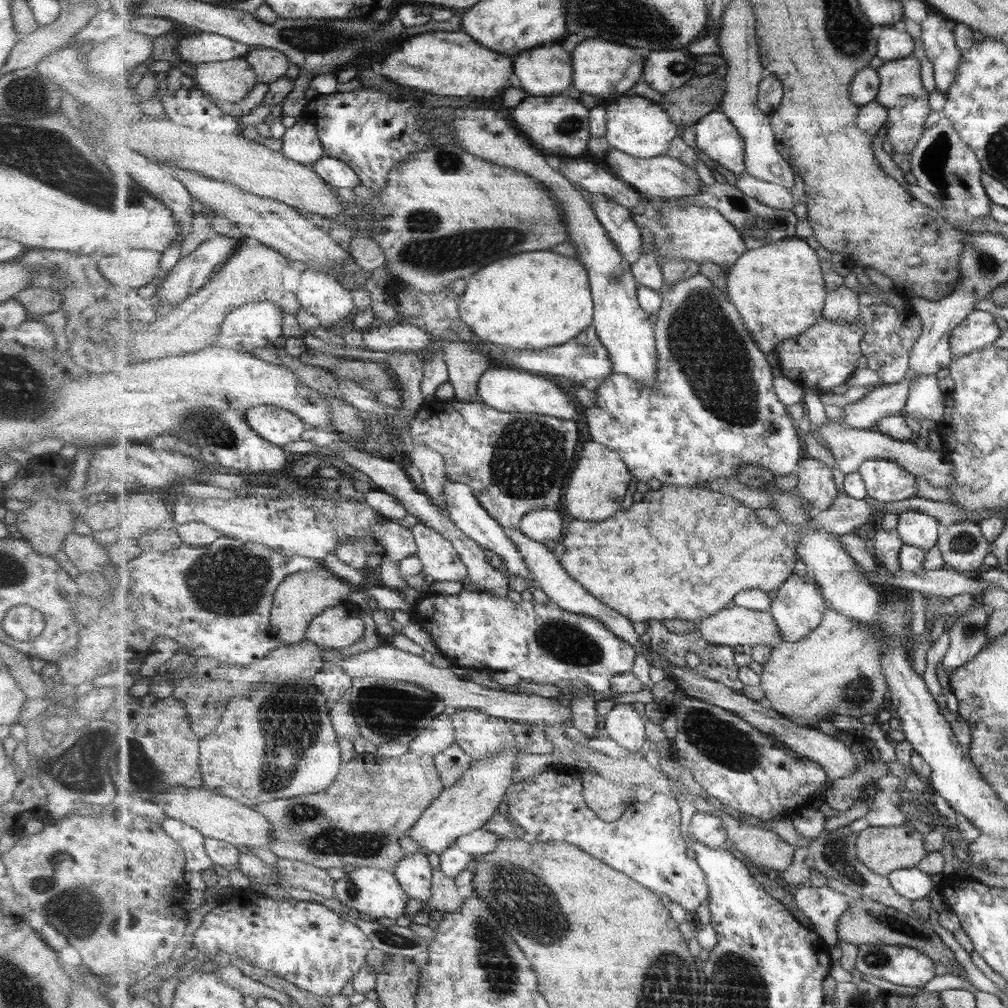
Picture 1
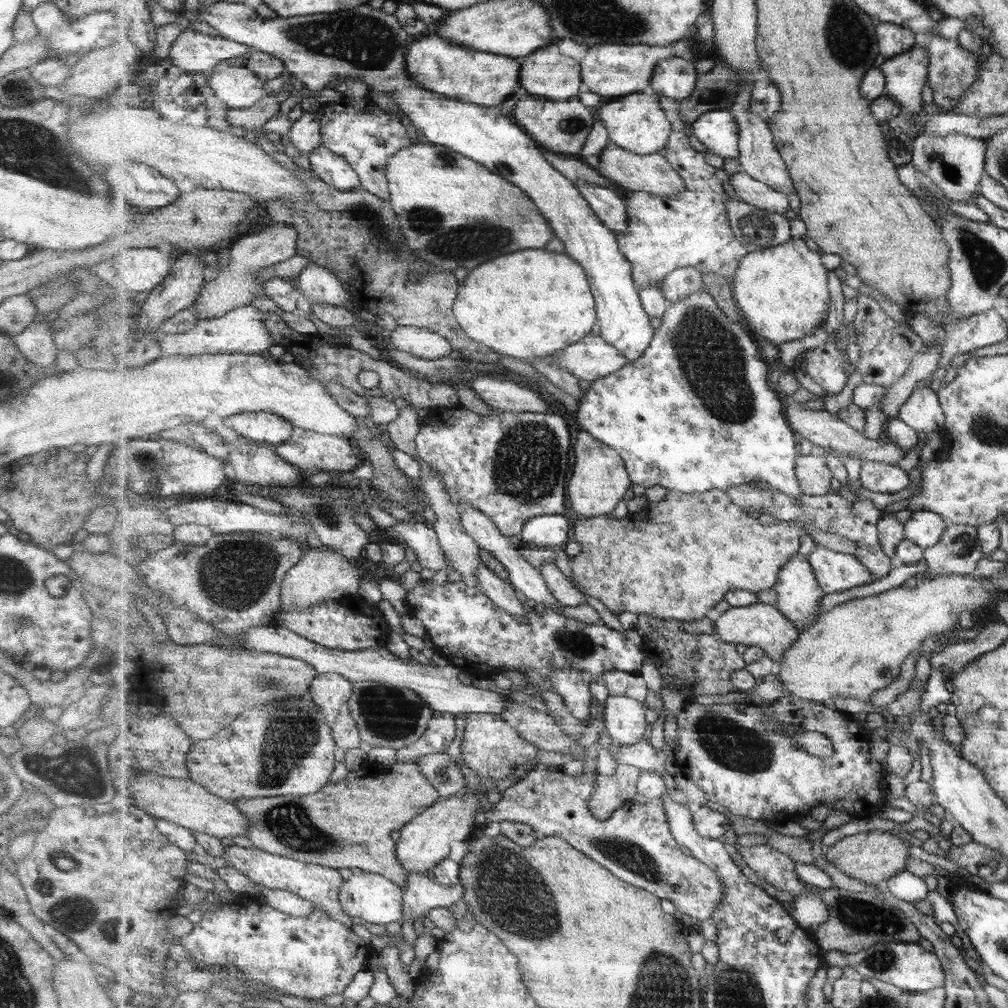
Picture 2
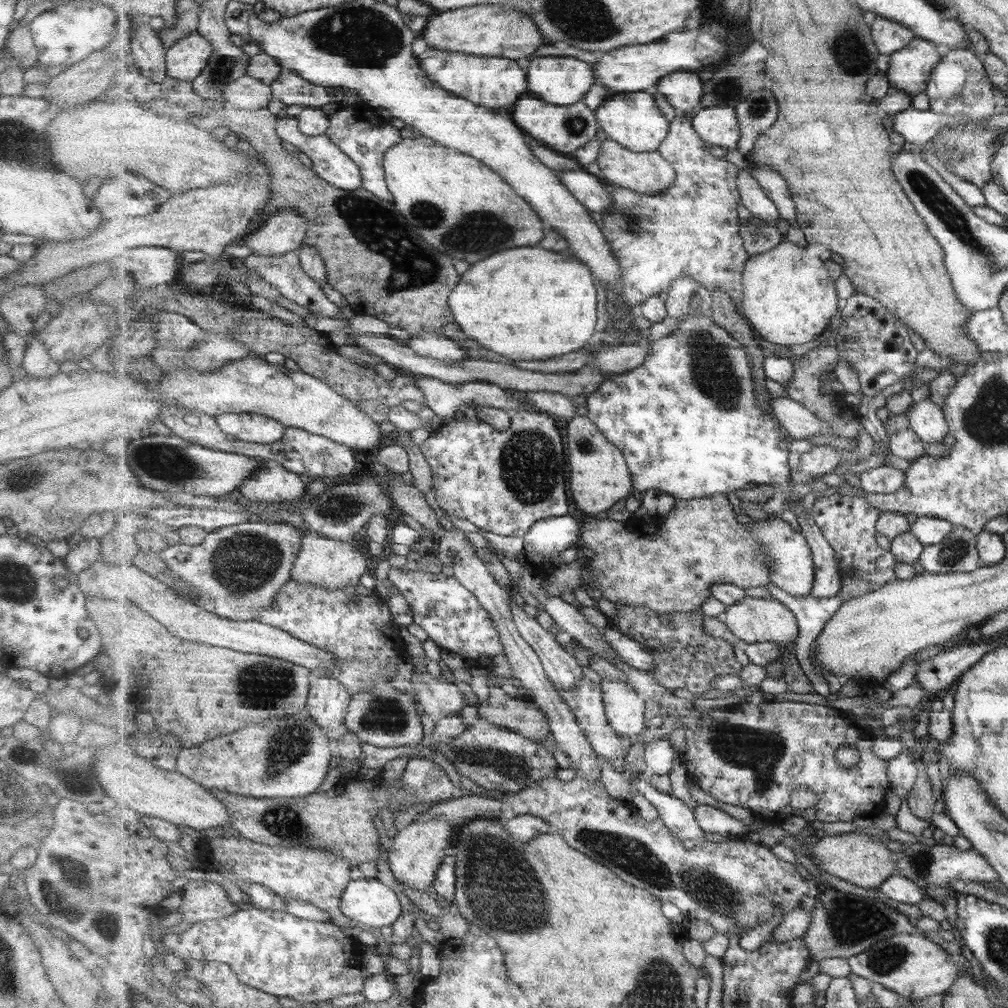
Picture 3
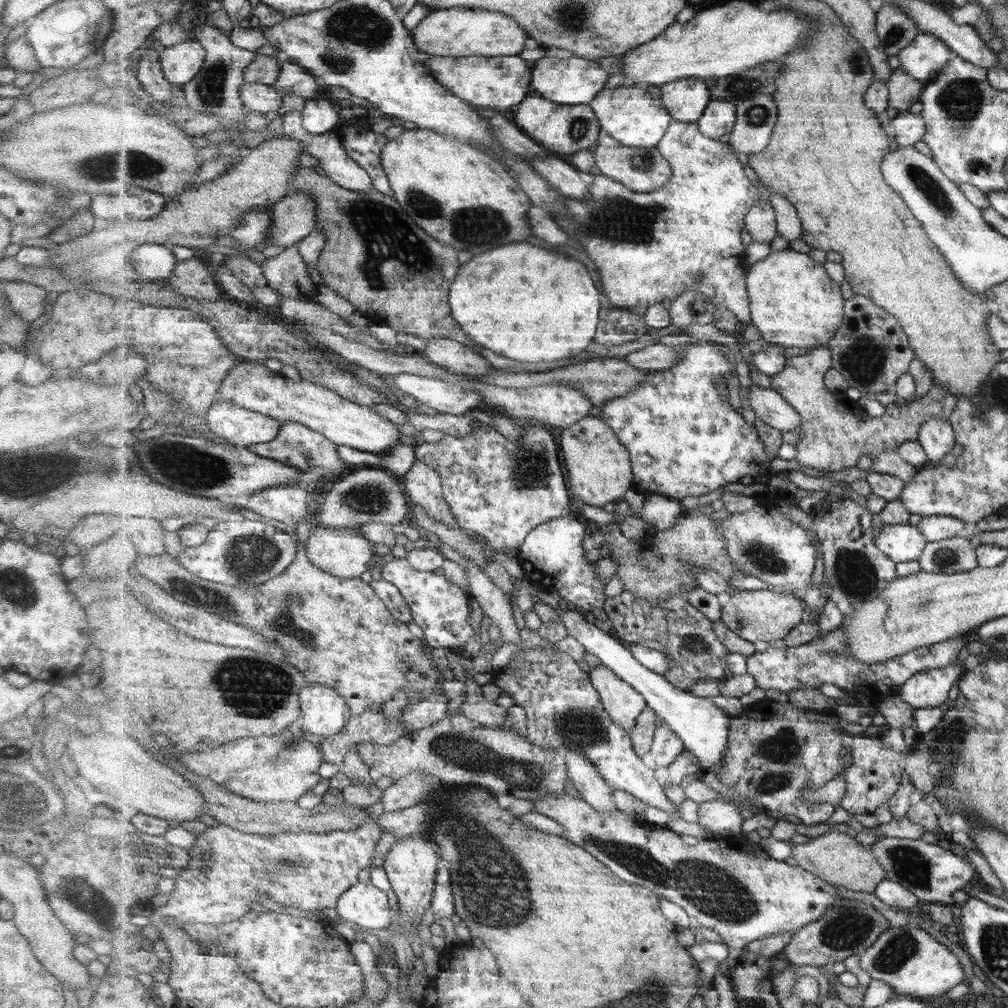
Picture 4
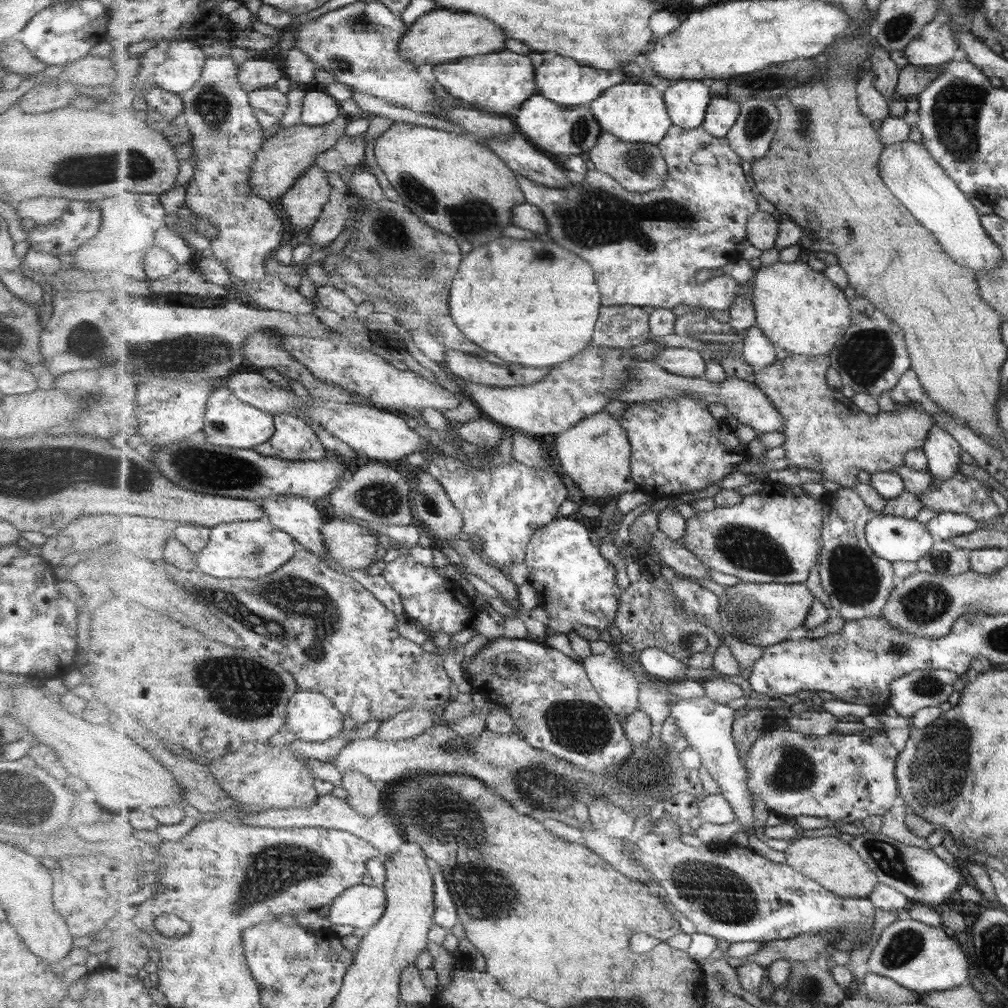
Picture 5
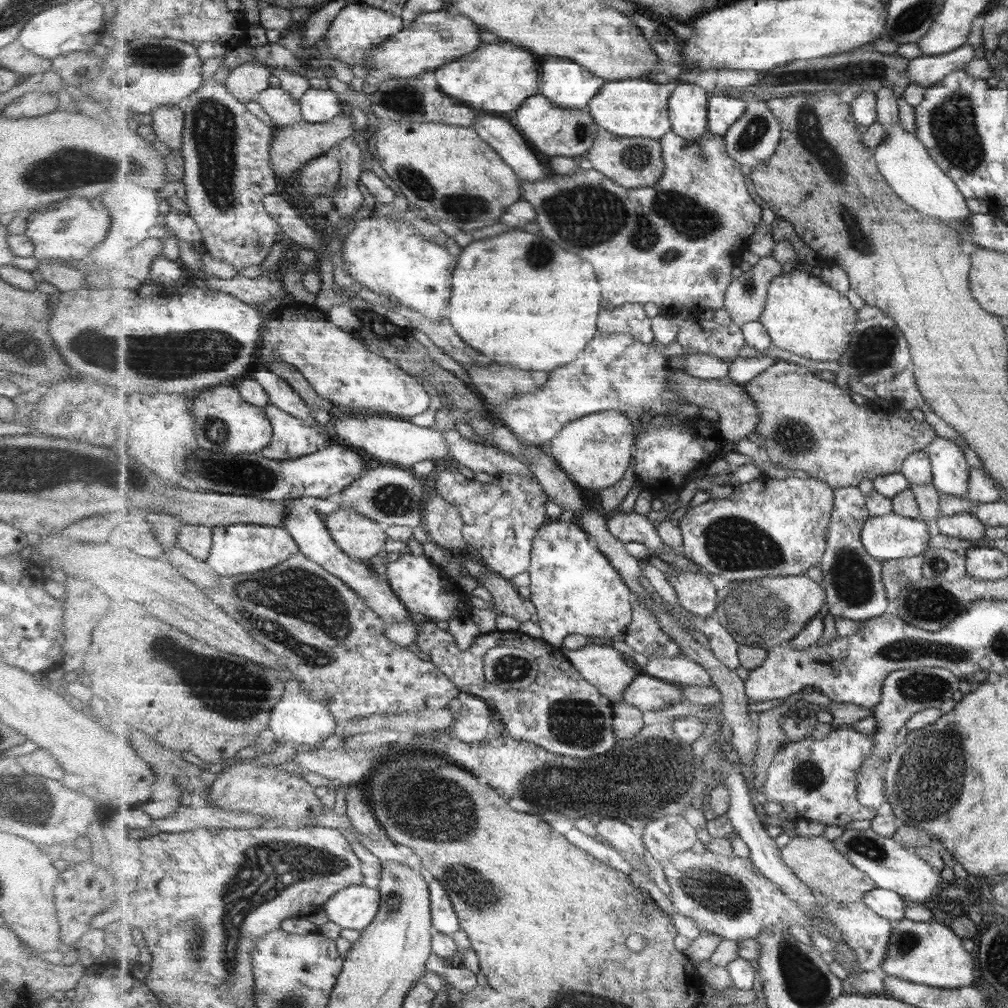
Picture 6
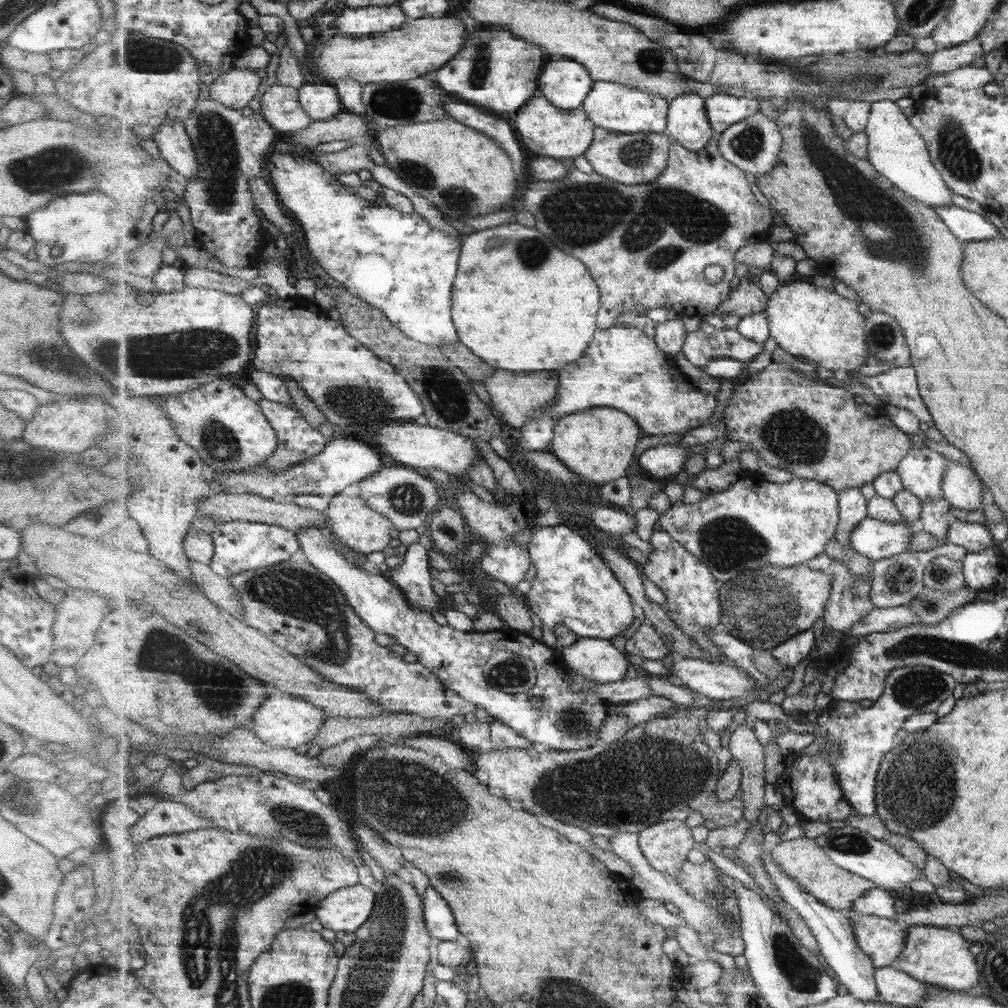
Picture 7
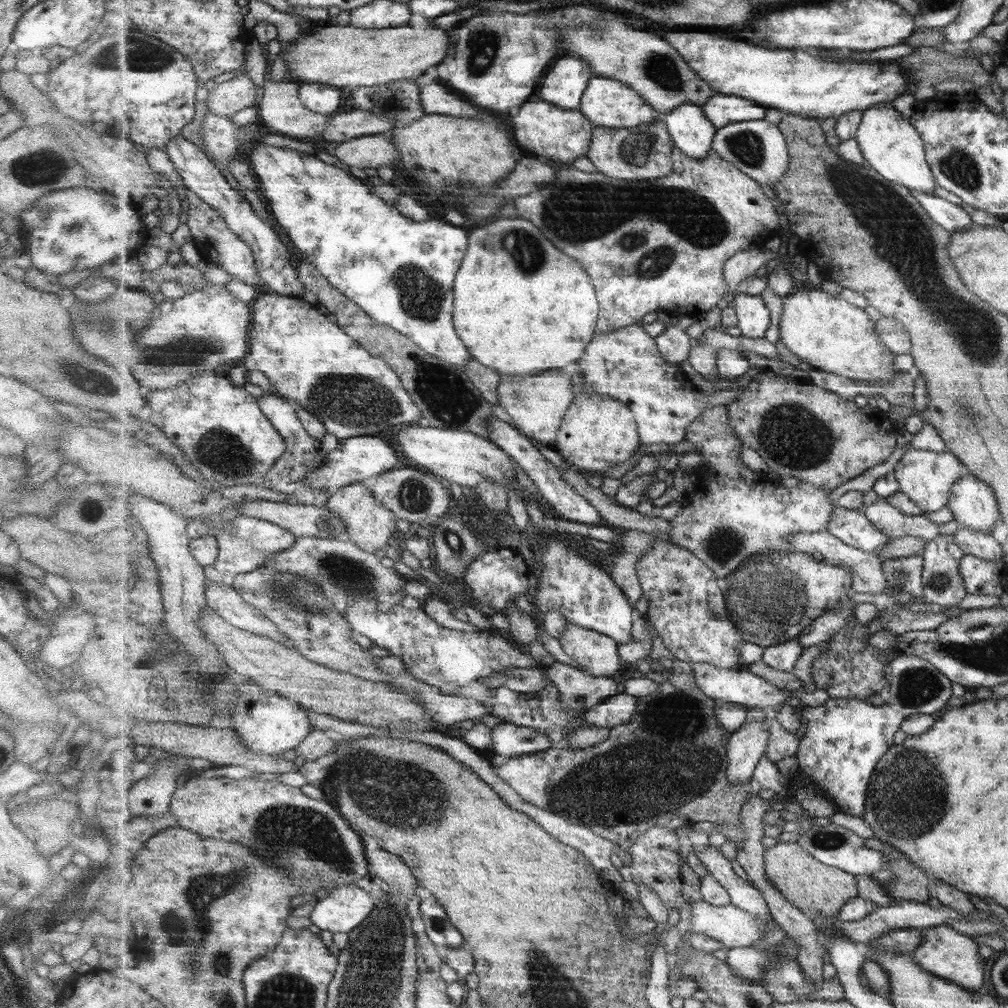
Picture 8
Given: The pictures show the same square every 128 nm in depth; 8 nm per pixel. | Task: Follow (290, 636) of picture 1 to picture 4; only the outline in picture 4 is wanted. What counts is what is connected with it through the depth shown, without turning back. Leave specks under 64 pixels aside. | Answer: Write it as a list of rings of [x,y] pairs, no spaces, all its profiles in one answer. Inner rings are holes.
[[[316,526],[311,531],[306,551],[310,560],[320,569],[341,578],[356,579],[363,576],[367,570],[371,571],[376,564],[373,560],[377,556],[374,546],[359,529]]]

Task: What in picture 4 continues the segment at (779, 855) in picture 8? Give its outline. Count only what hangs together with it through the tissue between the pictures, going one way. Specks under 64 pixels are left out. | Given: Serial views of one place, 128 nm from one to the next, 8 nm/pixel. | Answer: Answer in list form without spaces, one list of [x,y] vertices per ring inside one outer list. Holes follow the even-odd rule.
[[[843,832],[825,833],[812,838],[806,844],[795,845],[792,858],[802,870],[813,872],[833,887],[874,894],[878,885],[887,880],[887,871],[883,868],[883,864],[879,863],[878,858],[871,853],[871,848],[859,844],[855,838]]]

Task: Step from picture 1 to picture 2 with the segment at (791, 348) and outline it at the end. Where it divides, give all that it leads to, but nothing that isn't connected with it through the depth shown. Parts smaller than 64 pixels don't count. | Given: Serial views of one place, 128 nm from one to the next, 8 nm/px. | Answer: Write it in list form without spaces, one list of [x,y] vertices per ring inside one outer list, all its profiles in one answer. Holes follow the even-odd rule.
[[[834,330],[833,333],[829,334],[829,341],[823,347],[817,347],[810,350],[806,350],[801,354],[801,362],[802,366],[805,368],[807,374],[813,378],[813,380],[819,384],[828,394],[828,397],[832,399],[833,396],[839,394],[843,388],[845,388],[845,384],[847,384],[847,376],[845,376],[845,359],[843,356],[846,354],[847,356],[847,349],[845,352],[842,352],[840,349],[837,349],[835,345],[837,338],[839,337],[839,331]]]

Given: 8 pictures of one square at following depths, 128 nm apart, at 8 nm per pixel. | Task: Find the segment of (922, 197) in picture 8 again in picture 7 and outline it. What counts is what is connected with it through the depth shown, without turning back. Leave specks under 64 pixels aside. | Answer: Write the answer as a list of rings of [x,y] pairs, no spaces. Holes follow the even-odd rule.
[[[953,204],[936,206],[934,209],[951,229],[951,232],[962,239],[964,243],[1003,237],[999,233],[999,229],[995,228],[982,214],[971,212]]]

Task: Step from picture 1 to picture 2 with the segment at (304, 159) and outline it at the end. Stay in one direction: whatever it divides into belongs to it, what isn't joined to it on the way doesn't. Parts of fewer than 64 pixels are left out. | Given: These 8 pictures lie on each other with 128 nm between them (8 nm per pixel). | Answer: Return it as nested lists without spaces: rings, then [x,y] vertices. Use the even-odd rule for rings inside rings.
[[[303,112],[291,127],[289,139],[304,156],[309,156],[312,150],[322,145],[322,123],[319,119],[313,112]]]

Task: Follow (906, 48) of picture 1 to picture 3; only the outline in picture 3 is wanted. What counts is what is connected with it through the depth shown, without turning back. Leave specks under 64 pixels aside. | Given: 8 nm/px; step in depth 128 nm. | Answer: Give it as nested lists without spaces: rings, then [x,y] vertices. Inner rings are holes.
[[[871,17],[872,35],[880,54],[892,55],[903,50],[915,37],[915,31],[895,19]]]

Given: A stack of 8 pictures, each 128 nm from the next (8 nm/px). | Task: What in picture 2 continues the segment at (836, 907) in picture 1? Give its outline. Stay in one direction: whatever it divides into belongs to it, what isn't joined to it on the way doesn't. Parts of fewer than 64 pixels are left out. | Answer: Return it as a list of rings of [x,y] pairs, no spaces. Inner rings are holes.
[[[810,888],[808,892],[795,899],[790,913],[799,926],[809,930],[808,928],[815,924],[819,926],[828,921],[829,909],[826,907],[822,891]]]

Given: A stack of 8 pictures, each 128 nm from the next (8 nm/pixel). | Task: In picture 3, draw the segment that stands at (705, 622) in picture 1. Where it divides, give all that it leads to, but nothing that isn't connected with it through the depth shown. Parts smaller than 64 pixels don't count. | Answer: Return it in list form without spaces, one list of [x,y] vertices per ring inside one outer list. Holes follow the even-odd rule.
[[[745,597],[744,599],[743,602],[739,602],[735,606],[729,606],[727,613],[723,613],[720,616],[720,619],[727,624],[727,629],[734,632],[745,644],[774,642],[776,645],[779,645],[782,648],[780,659],[785,662],[784,676],[790,690],[797,694],[817,694],[813,684],[803,672],[803,668],[799,666],[793,651],[795,638],[800,634],[798,618],[795,616],[795,613],[791,612],[783,602],[779,602],[773,597]]]

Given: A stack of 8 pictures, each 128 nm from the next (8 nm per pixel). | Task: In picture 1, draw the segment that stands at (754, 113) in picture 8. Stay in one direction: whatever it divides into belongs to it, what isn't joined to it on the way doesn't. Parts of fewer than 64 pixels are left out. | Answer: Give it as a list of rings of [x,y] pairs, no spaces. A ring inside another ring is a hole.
[[[721,110],[713,111],[695,123],[691,131],[695,133],[697,148],[708,158],[732,171],[736,176],[746,172],[746,142],[734,122]]]

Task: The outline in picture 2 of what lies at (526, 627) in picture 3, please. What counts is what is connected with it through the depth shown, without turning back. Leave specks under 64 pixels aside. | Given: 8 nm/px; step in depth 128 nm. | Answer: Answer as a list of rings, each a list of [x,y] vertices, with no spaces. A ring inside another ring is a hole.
[[[481,563],[478,568],[478,586],[497,606],[524,621],[523,602],[517,598],[516,588],[513,588],[509,580],[503,580],[494,570]],[[573,665],[569,669],[557,669],[550,674],[553,688],[565,698],[571,712],[583,723],[590,717],[591,690],[583,680],[583,674]]]

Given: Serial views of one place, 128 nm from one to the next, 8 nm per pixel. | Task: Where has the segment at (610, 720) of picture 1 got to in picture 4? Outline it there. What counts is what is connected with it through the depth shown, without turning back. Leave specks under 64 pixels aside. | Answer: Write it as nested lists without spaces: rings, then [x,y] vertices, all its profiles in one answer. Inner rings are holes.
[[[599,665],[589,671],[591,682],[599,691],[605,710],[619,726],[629,732],[633,730],[648,707],[646,698],[608,666]]]

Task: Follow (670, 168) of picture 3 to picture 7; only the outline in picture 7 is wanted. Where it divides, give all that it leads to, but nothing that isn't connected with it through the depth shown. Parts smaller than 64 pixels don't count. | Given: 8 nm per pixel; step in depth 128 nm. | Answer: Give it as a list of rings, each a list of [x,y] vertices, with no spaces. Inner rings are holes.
[[[597,127],[594,141],[584,156],[593,166],[593,170],[603,174],[605,178],[611,178],[623,184],[645,184],[645,182],[657,180],[668,167],[672,139],[666,132],[627,134]]]

